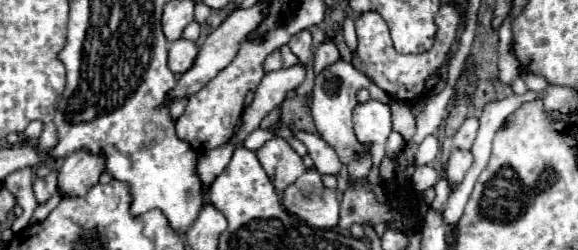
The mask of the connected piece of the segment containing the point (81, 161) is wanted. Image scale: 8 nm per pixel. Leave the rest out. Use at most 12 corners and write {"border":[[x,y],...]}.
{"border":[[70,154],[60,196],[84,196],[104,172],[102,156]]}

